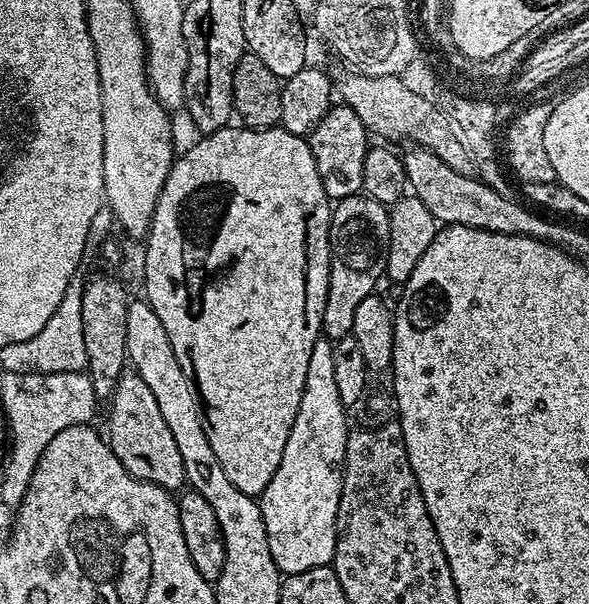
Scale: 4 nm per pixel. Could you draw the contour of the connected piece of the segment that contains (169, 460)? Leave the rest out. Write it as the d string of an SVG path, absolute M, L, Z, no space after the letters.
M132 370L124 371L109 399L109 420L107 422L108 446L121 460L122 466L137 479L155 483L172 492L184 487L184 464L181 452L174 443L173 432L165 423L165 416L154 399L153 392L145 385L145 380Z

